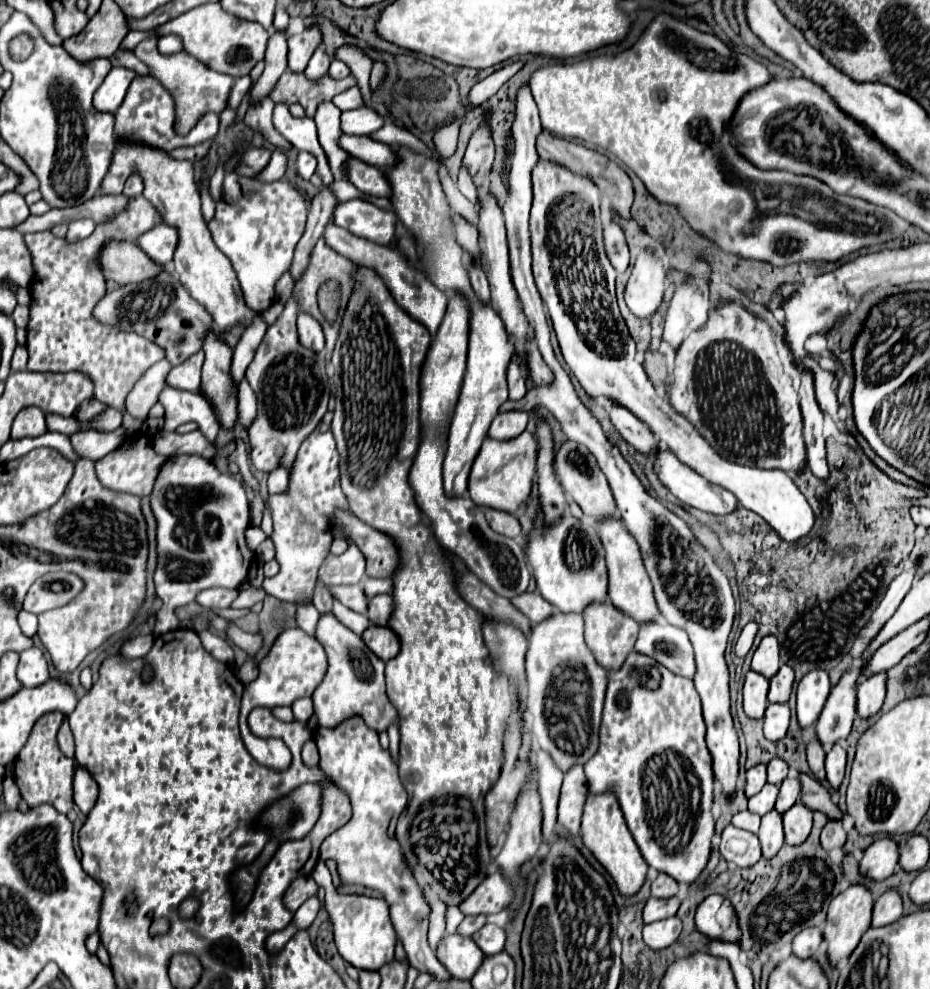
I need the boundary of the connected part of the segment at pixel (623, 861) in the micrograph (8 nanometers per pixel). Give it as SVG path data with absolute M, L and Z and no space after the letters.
M614 792L588 794L586 804L584 804L584 816L582 816L582 838L584 838L584 846L612 874L612 878L622 894L634 894L640 890L640 886L646 880L648 864L642 858L642 854L638 852L638 846L636 846L630 830L626 828L622 808L620 808Z

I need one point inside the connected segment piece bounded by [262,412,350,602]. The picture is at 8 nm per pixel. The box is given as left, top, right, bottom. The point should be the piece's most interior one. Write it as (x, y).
(303, 515)

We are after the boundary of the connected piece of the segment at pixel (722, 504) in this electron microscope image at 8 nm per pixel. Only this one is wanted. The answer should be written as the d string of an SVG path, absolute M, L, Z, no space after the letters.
M542 160L534 168L532 186L532 272L542 302L548 306L562 356L582 388L594 398L602 396L626 406L644 424L648 424L658 442L668 448L658 448L652 456L658 480L680 502L710 514L732 512L740 502L744 508L770 522L770 526L782 536L782 540L794 542L806 536L814 526L814 514L792 478L784 470L762 470L724 460L684 416L674 412L664 396L656 394L642 364L634 360L636 344L628 334L618 304L614 308L616 270L612 268L604 252L602 228L598 222L598 188L590 182L590 178L578 178L572 172L566 172L566 168Z

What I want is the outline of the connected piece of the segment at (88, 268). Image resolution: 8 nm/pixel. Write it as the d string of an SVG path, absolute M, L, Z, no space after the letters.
M142 196L138 198L130 198L126 208L114 216L110 216L106 222L100 222L96 226L96 230L92 232L90 238L80 240L80 242L66 242L62 238L56 238L52 232L36 232L36 234L26 234L24 242L26 248L30 250L32 256L32 266L34 266L34 278L30 282L30 296L32 296L32 304L30 304L30 322L28 322L28 340L26 340L26 348L30 354L28 360L28 370L32 372L68 372L68 370L80 370L84 374L92 376L94 382L94 396L106 404L108 408L116 408L122 412L124 420L122 420L122 430L132 430L132 428L142 428L142 424L146 420L138 420L134 416L130 416L130 412L126 410L126 396L132 390L132 386L136 384L136 380L156 362L166 358L166 350L160 348L156 342L150 342L142 336L138 336L136 332L124 332L118 326L110 326L100 322L94 316L94 306L106 296L106 280L102 276L102 268L100 268L100 256L102 250L108 242L112 240L130 240L136 242L144 232L148 232L150 228L154 228L160 220L158 210Z

